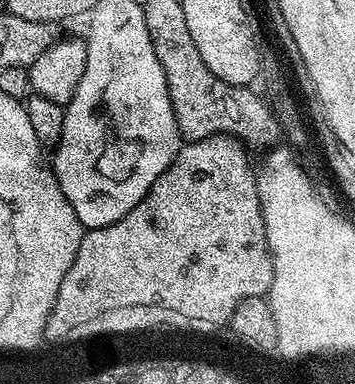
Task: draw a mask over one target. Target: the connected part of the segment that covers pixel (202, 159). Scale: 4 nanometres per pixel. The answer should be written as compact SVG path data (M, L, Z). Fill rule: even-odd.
M214 134L208 138L202 138L196 142L187 142L180 145L177 156L157 176L153 188L124 216L117 220L112 226L87 230L81 240L81 248L77 248L77 256L73 260L71 274L67 275L67 281L63 283L63 291L56 307L55 317L51 318L51 325L48 326L47 334L51 338L59 338L59 334L67 334L71 326L79 326L79 322L87 322L91 314L99 314L103 306L115 306L119 298L151 298L151 302L163 302L163 306L175 306L175 310L183 310L183 314L191 314L191 318L207 319L210 322L218 322L219 319L226 318L231 313L231 307L244 295L253 295L260 290L269 290L273 282L273 264L271 263L271 253L267 247L267 237L265 236L265 224L263 223L263 213L259 203L259 183L256 171L251 171L251 166L247 163L248 151L238 138L232 138L230 134Z

